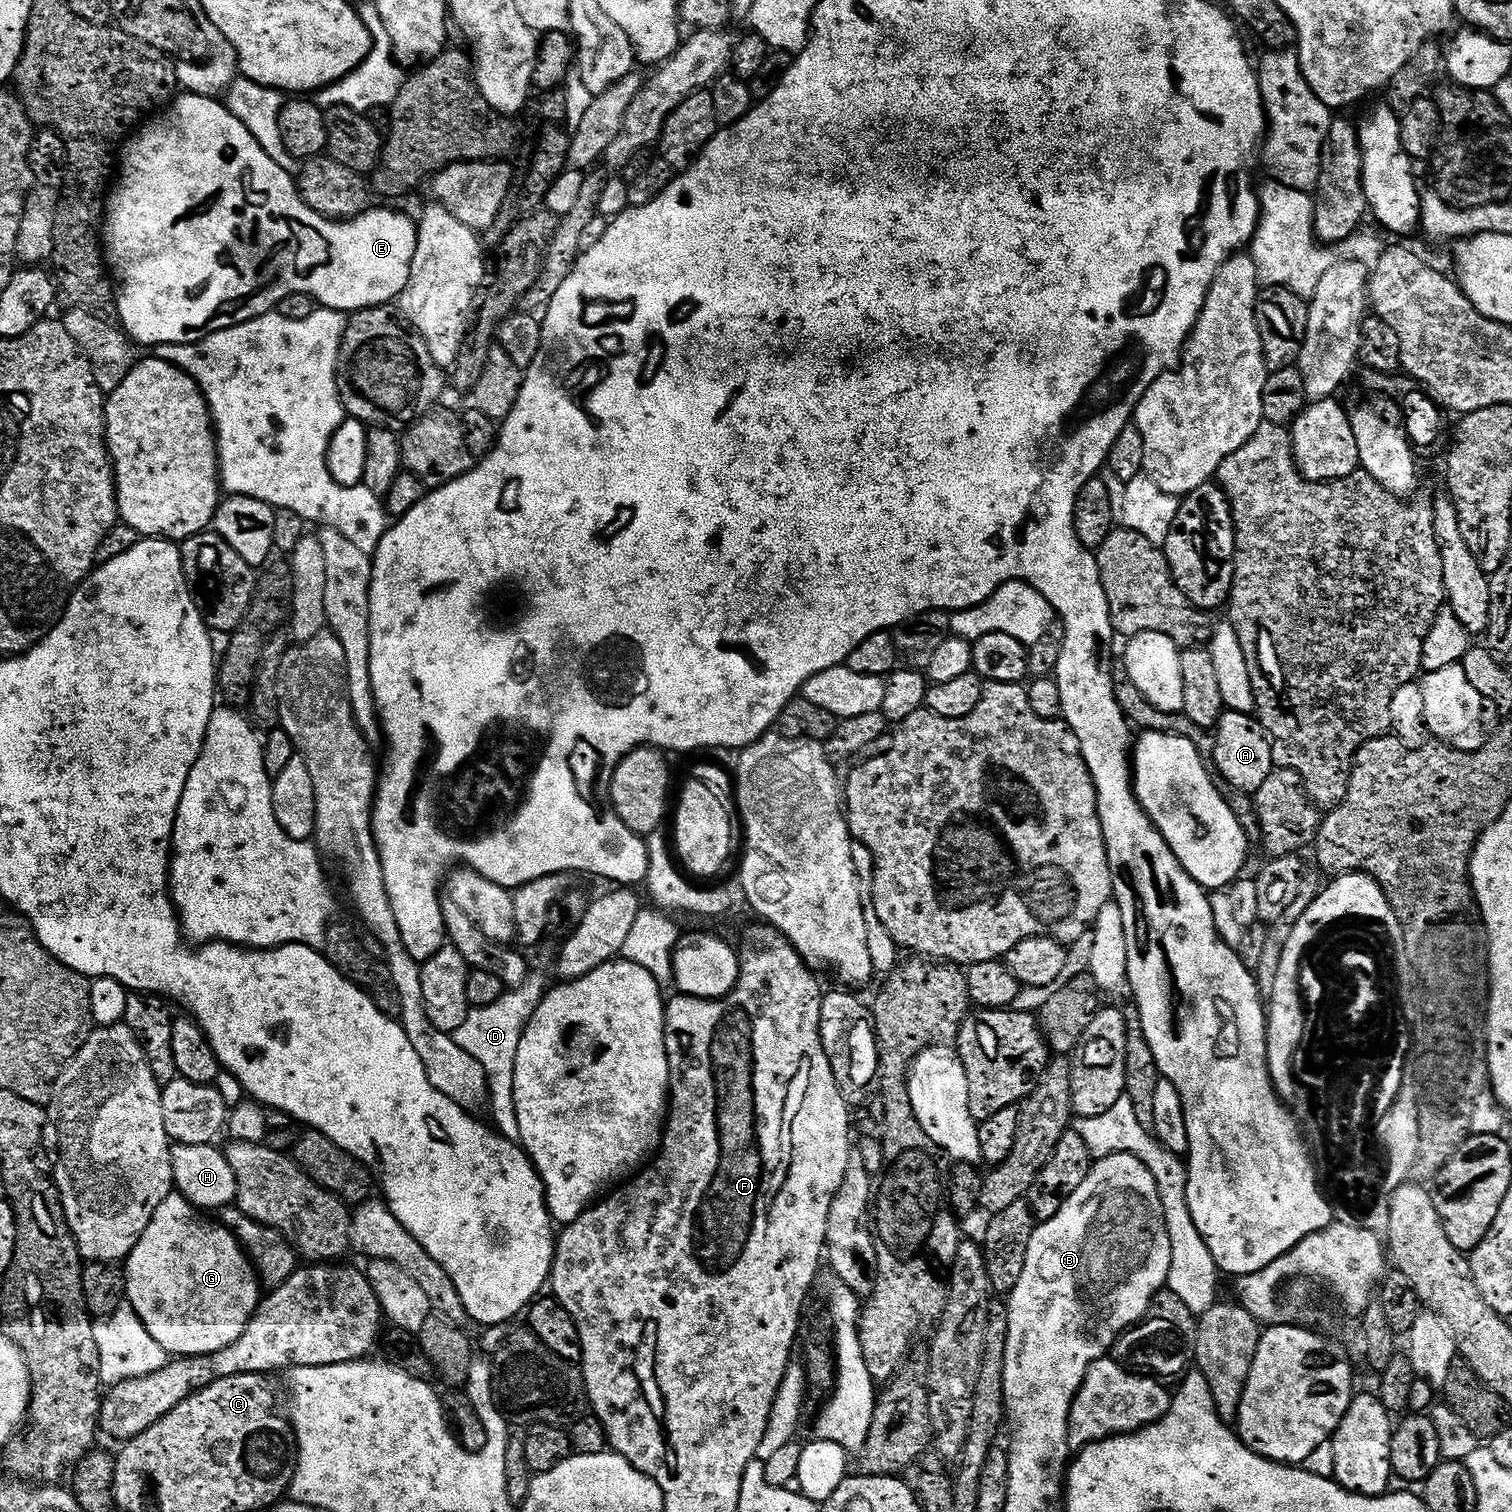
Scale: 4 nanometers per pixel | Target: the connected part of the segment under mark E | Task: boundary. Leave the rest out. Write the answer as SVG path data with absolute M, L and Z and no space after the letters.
M180 94L175 97L174 103L171 106L165 107L159 114L153 115L139 130L133 131L127 137L126 143L122 148L122 159L118 164L118 180L120 176L120 186L124 192L120 192L116 196L116 201L109 203L106 208L106 260L109 265L116 264L116 272L114 268L114 308L115 311L120 311L119 323L122 325L123 331L127 332L129 337L137 345L149 344L155 346L157 344L195 344L197 340L203 340L204 337L214 334L218 330L226 330L235 324L241 324L247 320L253 320L259 316L264 316L266 313L273 311L278 302L282 302L282 298L286 298L286 294L294 294L295 292L308 292L316 299L317 305L330 308L334 312L342 312L351 314L360 311L361 308L378 308L388 306L393 303L403 292L408 284L408 271L412 268L412 259L414 258L414 250L416 249L416 233L418 224L415 219L412 220L404 212L395 212L395 207L384 206L388 208L369 207L368 211L360 216L345 218L343 220L328 220L322 214L318 214L314 210L310 210L310 206L306 206L306 202L300 196L300 189L297 181L268 153L269 149L265 145L260 144L252 135L250 130L246 130L246 126L240 121L236 115L228 109L219 99L210 97L202 97L191 94Z

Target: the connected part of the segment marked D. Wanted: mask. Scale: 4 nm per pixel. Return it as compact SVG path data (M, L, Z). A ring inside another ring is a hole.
M529 974L524 983L505 991L504 996L496 1002L481 1008L472 1008L466 1022L458 1026L455 1038L458 1046L466 1050L478 1062L482 1062L482 1070L486 1070L488 1094L490 1097L490 1113L496 1119L495 1131L507 1140L519 1141L518 1110L514 1106L514 1070L518 1058L518 1042L522 1042L524 1027L530 1022L534 1010L539 1006L546 991L546 983L540 976Z

